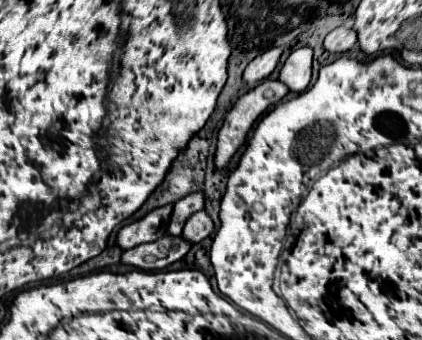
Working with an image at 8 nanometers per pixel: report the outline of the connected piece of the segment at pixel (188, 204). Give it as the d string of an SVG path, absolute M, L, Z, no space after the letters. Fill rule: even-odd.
M196 192L196 194L190 194L190 196L178 200L174 204L174 210L172 210L172 216L170 216L170 226L168 226L166 234L168 236L180 236L182 228L186 224L186 218L200 212L202 208L204 208L204 194L202 192Z

